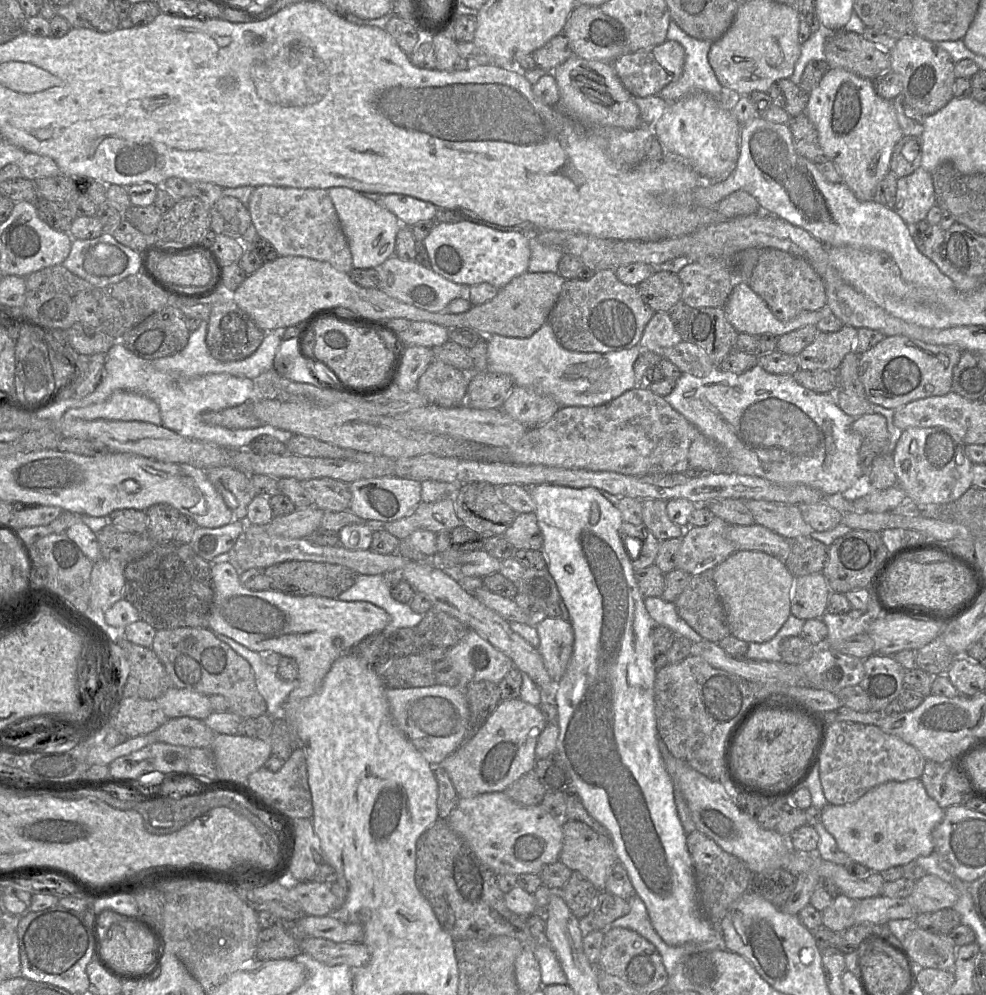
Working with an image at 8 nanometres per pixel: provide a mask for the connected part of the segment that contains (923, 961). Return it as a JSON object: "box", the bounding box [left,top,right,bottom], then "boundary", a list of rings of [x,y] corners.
{"box":[903,927,957,972],"boundary":[[[916,927],[907,934],[903,946],[918,967],[954,972],[957,947],[949,936]]]}

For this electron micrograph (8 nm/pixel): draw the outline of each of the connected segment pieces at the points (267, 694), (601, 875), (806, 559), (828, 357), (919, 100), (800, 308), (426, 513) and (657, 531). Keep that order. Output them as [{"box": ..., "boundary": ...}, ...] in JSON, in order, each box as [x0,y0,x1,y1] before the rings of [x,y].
[{"box":[215,633,296,719],"boundary":[[[215,633],[215,635],[251,665],[258,692],[267,705],[267,714],[273,719],[284,718],[283,705],[296,687],[295,681],[280,678],[277,669],[265,662],[264,654],[252,651],[223,634]]]},{"box":[559,820,618,890],"boundary":[[[565,820],[562,827],[563,847],[559,860],[572,872],[579,872],[583,875],[597,890],[604,890],[608,873],[618,860],[611,840],[598,834],[588,825],[580,821]]]},{"box":[784,537,828,578],"boundary":[[[811,537],[791,540],[784,563],[794,578],[822,572],[828,557],[828,546]]]},{"box":[798,325,857,372],"boundary":[[[844,325],[837,332],[818,332],[813,342],[798,355],[800,369],[837,372],[844,357],[854,351],[857,331]]]},{"box":[889,35,955,116],"boundary":[[[908,35],[896,41],[894,48],[889,52],[890,70],[898,74],[902,81],[902,93],[906,103],[924,116],[936,113],[952,98],[955,83],[954,67],[950,55],[934,42],[918,35]]]},{"box":[747,249,827,321],"boundary":[[[779,249],[762,250],[747,284],[781,321],[791,320],[805,311],[821,310],[827,305],[823,281],[811,265],[801,257]]]},{"box":[382,497,462,541],"boundary":[[[446,497],[435,502],[422,501],[409,516],[387,522],[382,527],[401,541],[419,529],[438,534],[442,531],[451,532],[459,525],[462,523],[455,512],[454,497]]]},{"box":[642,499,683,541],"boundary":[[[646,499],[642,501],[642,521],[644,526],[660,541],[682,538],[683,528],[671,521],[667,514],[667,501]]]}]

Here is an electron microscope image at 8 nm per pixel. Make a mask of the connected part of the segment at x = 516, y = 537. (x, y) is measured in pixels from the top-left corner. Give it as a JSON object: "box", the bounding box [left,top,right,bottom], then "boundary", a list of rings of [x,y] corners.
{"box":[504,512,543,550],"boundary":[[[535,512],[517,514],[504,537],[516,550],[543,548],[543,536]]]}

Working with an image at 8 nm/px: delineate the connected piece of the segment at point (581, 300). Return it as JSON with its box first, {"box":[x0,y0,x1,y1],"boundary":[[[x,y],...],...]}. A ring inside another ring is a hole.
{"box":[547,269,655,352],"boundary":[[[602,269],[588,280],[567,280],[547,322],[560,344],[576,352],[613,352],[639,345],[655,311],[643,301],[637,287],[621,282],[615,269]]]}

